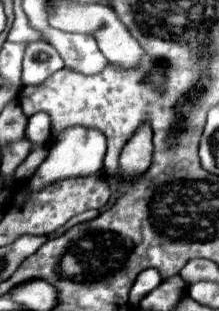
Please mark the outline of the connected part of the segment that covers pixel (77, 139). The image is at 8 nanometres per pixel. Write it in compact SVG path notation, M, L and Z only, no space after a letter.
M72 127L70 131L66 129L66 131L62 131L62 135L58 135L54 139L54 150L51 150L51 154L48 154L44 162L28 180L28 189L40 191L46 185L60 181L60 179L88 177L102 167L104 153L106 153L106 139L100 131L88 129L88 127Z

